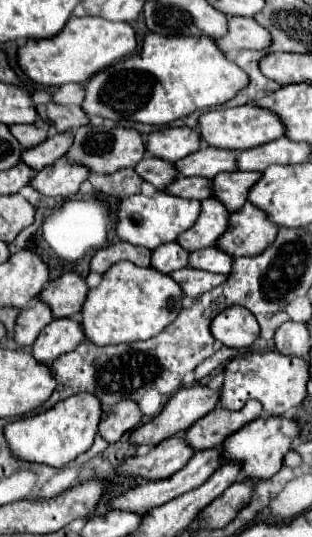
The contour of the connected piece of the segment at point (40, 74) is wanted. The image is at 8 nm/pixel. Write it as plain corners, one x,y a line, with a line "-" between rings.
72,16
56,36
42,40
26,40
26,44
18,48
18,66
32,82
42,86
62,86
68,82
82,84
106,64
112,64
114,60
128,56
134,50
136,36
130,24
110,22
98,16

